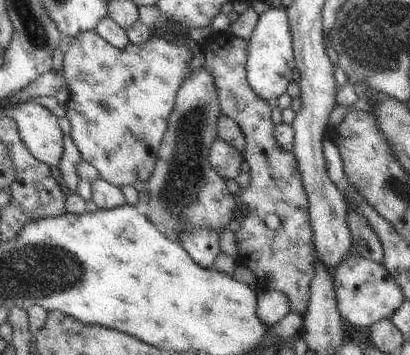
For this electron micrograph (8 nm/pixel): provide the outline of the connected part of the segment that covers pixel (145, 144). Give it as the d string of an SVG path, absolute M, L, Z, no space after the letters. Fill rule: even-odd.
M169 19L168 25L160 31L156 31L156 25L157 24L152 28L152 35L144 43L131 42L122 49L115 48L110 42L107 42L102 36L99 36L95 30L83 31L74 36L73 40L71 40L72 45L65 53L63 53L64 79L66 80L66 87L68 88L69 93L68 100L65 102L64 106L66 108L66 116L71 123L71 140L73 140L75 146L79 149L82 159L95 166L100 174L100 178L105 179L107 182L110 182L112 185L119 188L122 186L133 185L137 180L146 183L152 175L159 156L160 144L164 139L168 127L168 120L176 101L177 91L181 88L183 82L186 81L186 78L191 74L189 71L189 62L191 62L191 59L197 54L197 50L189 38L189 35L181 30L182 25L177 21ZM165 30L172 30L176 37L169 38L168 40L163 34Z

